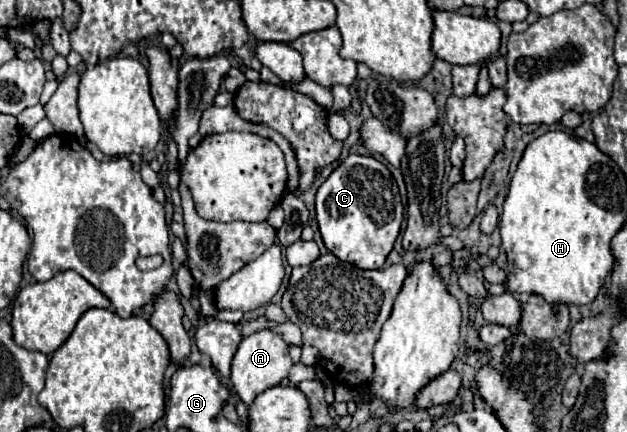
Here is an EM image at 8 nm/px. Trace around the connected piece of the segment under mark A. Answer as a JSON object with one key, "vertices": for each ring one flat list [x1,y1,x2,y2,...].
{"vertices":[[265,328,251,336,245,336,241,340,241,344,235,352,233,364,231,364,231,386,239,394,239,398,249,406,257,394,283,382,287,378,291,366,293,366,293,362,289,356,289,344,285,344,285,340,281,340,281,336,277,336,277,332]]}

